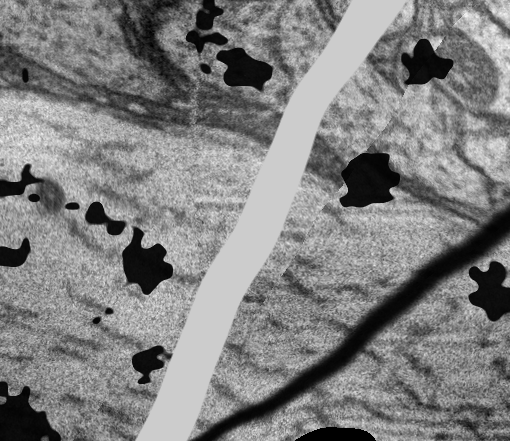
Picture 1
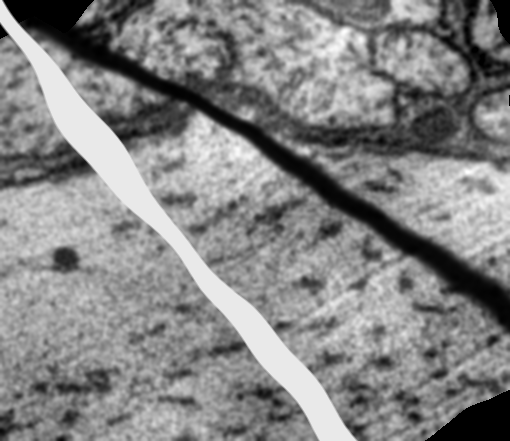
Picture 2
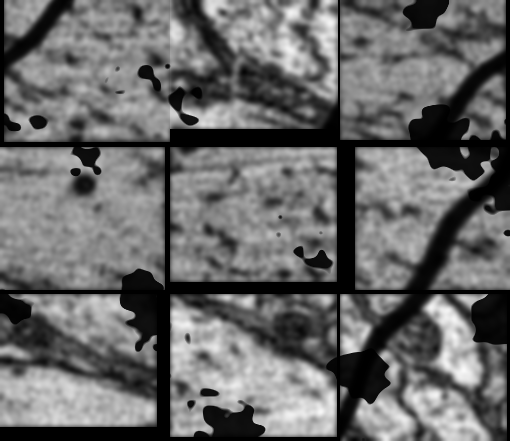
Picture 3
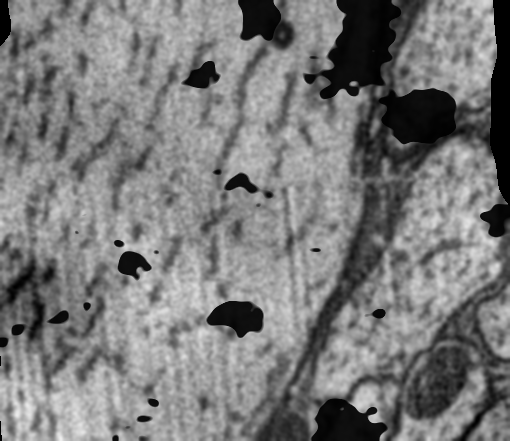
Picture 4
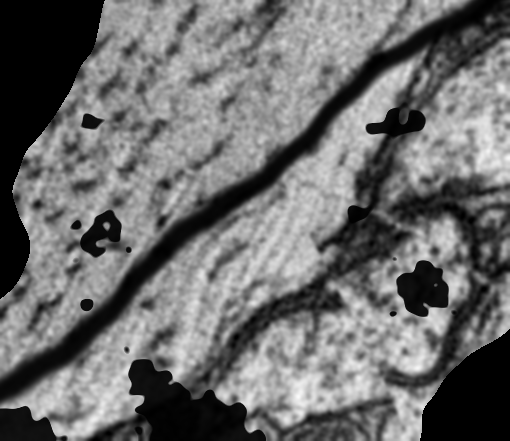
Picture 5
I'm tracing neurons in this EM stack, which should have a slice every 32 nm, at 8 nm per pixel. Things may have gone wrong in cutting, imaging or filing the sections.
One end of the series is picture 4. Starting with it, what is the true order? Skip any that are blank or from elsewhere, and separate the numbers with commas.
4, 1, 3, 2, 5

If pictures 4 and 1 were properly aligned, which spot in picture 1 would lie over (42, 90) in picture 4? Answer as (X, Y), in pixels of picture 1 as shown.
(120, 418)

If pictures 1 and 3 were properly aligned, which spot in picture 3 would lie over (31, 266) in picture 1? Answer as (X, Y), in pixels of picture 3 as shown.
(47, 232)

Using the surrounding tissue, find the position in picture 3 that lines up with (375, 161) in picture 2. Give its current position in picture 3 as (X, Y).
(227, 339)

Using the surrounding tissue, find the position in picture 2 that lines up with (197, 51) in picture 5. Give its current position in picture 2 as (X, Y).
(172, 424)

